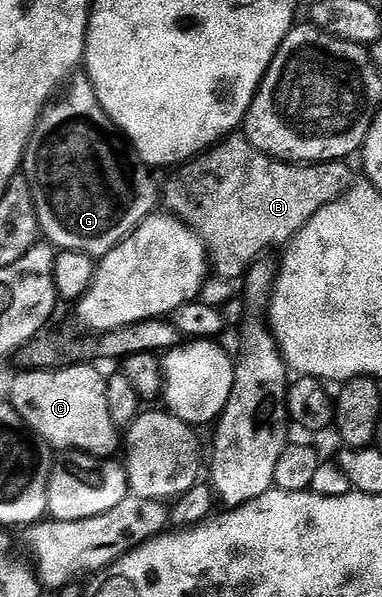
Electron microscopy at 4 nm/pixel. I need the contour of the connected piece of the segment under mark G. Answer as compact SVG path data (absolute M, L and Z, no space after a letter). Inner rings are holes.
M75 73L69 86L70 91L62 99L59 97L42 111L42 117L38 119L26 145L21 173L25 174L32 188L32 200L36 204L36 216L45 241L59 251L71 250L100 260L109 250L119 246L143 220L155 213L160 202L160 190L157 185L154 187L154 178L150 175L153 173L146 163L138 159L133 146L104 112L85 73Z

